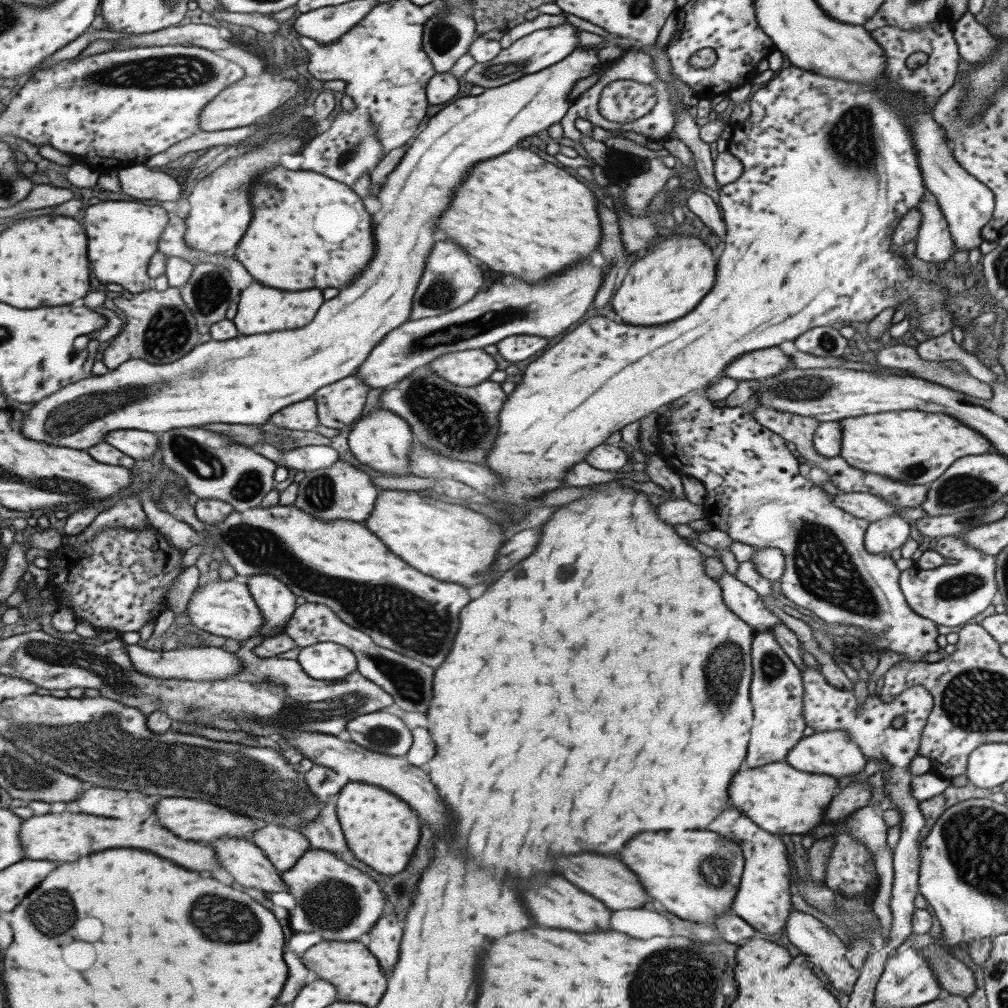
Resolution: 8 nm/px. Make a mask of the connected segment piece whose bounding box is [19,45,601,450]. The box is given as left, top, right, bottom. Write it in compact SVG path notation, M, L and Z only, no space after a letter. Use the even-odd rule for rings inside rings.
M577 45L576 48L571 50L571 52L567 54L566 57L563 57L561 61L548 66L546 69L522 76L521 78L495 88L484 89L479 95L459 97L430 117L425 123L425 128L416 134L414 139L410 139L406 143L407 148L405 149L405 154L401 156L401 160L395 165L395 168L387 174L376 194L376 198L380 202L381 207L373 214L375 252L373 252L373 256L371 256L371 262L369 262L369 264L365 266L365 270L361 270L361 272L359 272L359 274L357 274L357 276L355 276L345 288L341 288L339 294L337 294L335 298L331 298L329 302L323 302L321 308L317 310L315 318L313 318L307 326L303 326L303 328L299 328L299 330L279 330L279 332L271 332L271 334L253 334L253 336L241 336L238 334L235 338L230 338L229 340L211 339L194 346L187 354L185 354L185 356L183 356L183 358L179 358L179 360L175 360L171 363L163 363L162 365L147 363L140 359L132 359L129 362L123 362L114 370L103 374L103 376L93 375L77 382L72 382L72 384L62 387L57 393L39 400L35 406L25 411L26 416L22 417L23 422L21 422L21 427L19 427L19 434L23 434L23 438L27 438L29 441L44 442L46 445L85 450L94 444L100 443L104 440L105 434L115 432L115 430L143 430L146 432L161 434L167 432L167 430L171 430L171 428L200 427L201 425L207 425L210 423L264 425L270 416L275 414L275 411L281 410L281 408L289 406L291 403L301 402L308 397L311 397L319 388L331 385L332 383L338 382L339 380L352 375L355 369L365 361L365 358L371 352L371 349L374 346L377 346L388 332L391 332L391 330L410 319L412 297L414 296L419 278L421 278L426 256L434 245L431 236L433 236L433 232L435 232L435 222L437 222L439 214L449 206L451 196L453 196L453 190L455 190L455 188L461 184L461 180L467 176L469 168L471 168L473 164L477 164L477 162L483 162L483 160L487 160L487 158L493 158L493 156L499 156L499 154L511 150L513 146L517 146L517 142L529 138L529 136L537 134L544 135L548 126L559 122L563 116L565 116L568 106L570 105L568 94L572 89L572 86L574 86L574 82L577 82L577 79L581 80L581 78L592 75L599 69L601 64L597 61L597 51L597 49L591 46Z

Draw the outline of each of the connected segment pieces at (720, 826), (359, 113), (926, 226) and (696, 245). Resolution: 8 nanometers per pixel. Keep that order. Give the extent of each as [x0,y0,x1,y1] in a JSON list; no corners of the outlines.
[[706,805,792,935],[299,106,382,187],[915,198,954,262],[611,236,715,326]]

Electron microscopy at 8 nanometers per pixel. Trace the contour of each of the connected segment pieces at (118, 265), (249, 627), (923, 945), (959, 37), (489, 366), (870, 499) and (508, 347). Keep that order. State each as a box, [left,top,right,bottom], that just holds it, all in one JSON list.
[[83,201,169,294],[184,578,264,643],[903,933,975,998],[952,11,998,64],[426,349,497,387],[831,493,899,523],[494,335,547,363]]

